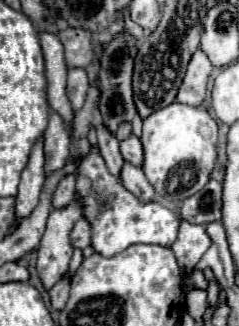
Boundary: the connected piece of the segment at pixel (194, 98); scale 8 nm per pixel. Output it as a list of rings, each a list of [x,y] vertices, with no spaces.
[[[197,51],[189,61],[187,75],[177,91],[175,101],[191,105],[191,107],[199,107],[205,99],[205,93],[207,93],[211,69],[213,69],[213,65],[207,61],[207,57],[203,57],[203,53]]]

